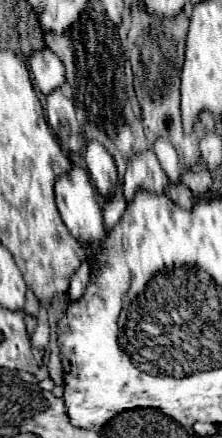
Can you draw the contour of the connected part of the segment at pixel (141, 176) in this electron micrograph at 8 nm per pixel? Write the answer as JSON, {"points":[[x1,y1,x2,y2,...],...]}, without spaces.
{"points":[[145,150,133,156,133,160,127,166,123,178,123,196,127,202,131,202,139,188,145,188,153,194,161,194,161,190,165,190,167,184,169,180,161,170,157,158,151,158,151,150]]}

